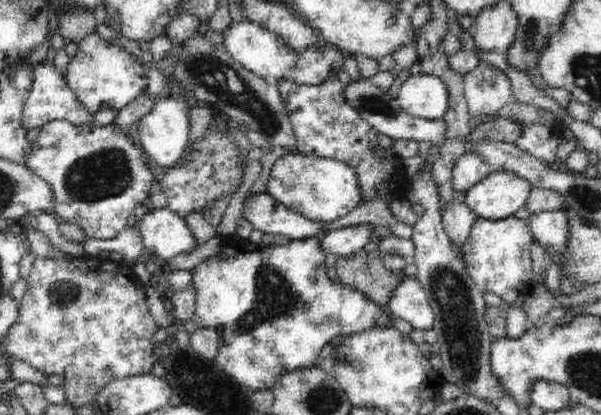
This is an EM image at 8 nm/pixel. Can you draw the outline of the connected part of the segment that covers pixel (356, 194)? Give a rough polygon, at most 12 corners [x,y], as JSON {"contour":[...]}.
{"contour":[[288,152],[266,189],[326,223],[362,201],[347,162]]}

